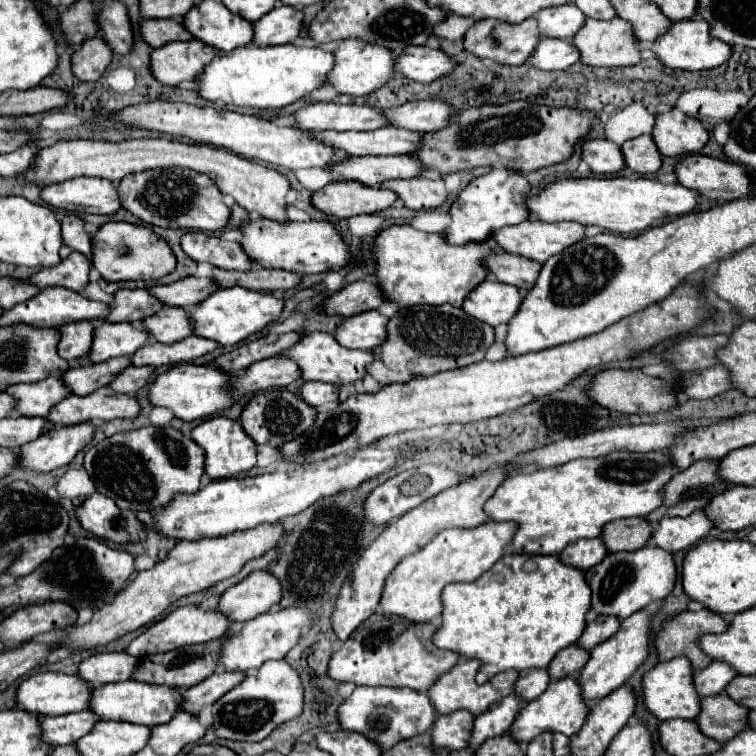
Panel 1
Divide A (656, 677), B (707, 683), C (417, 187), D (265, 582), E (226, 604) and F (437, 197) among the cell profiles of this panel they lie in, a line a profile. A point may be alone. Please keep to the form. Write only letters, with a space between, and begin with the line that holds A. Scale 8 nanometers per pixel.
A
B
C F
D E

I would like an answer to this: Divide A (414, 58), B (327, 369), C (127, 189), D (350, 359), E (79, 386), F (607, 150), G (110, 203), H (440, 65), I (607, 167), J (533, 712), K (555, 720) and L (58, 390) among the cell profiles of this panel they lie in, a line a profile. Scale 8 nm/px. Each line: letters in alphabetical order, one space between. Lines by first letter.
A H
B D
C
E
F I
G
J K
L

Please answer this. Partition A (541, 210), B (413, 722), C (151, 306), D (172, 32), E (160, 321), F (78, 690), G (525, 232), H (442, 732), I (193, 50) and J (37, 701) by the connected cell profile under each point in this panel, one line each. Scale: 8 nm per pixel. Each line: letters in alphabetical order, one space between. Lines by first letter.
A
B
C
D
E
F J
G
H
I

